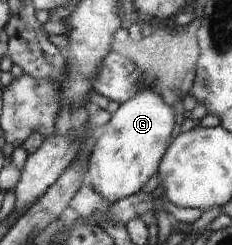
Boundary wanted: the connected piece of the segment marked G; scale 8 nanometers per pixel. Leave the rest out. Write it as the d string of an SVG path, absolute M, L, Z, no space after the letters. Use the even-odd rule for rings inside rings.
M155 90L137 92L110 115L107 130L94 143L89 155L87 179L93 190L107 200L117 202L134 195L151 176L157 174L159 160L165 156L169 142L173 142L175 110Z

